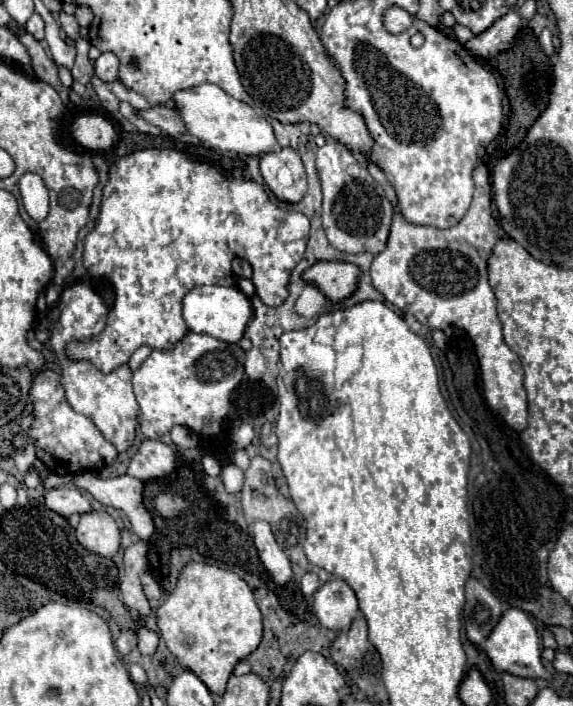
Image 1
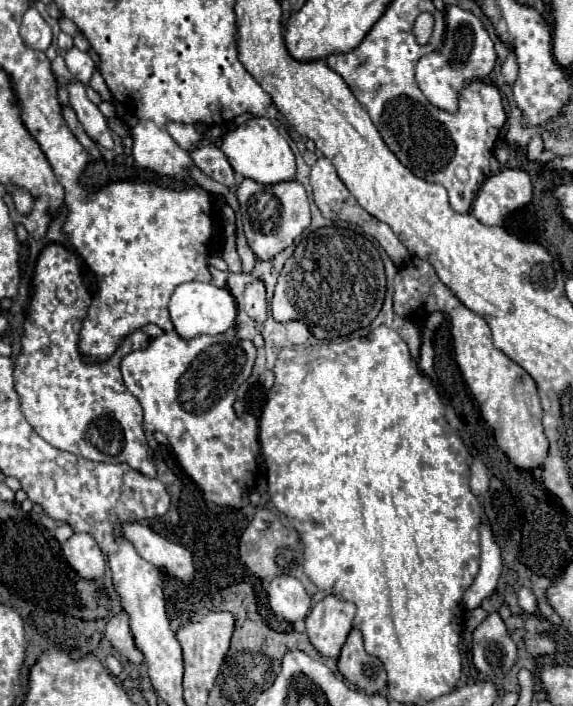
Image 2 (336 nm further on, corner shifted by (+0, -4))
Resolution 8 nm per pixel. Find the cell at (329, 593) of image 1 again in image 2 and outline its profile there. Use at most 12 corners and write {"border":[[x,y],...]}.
{"border":[[325,596],[305,618],[319,654],[337,658],[353,602]]}

